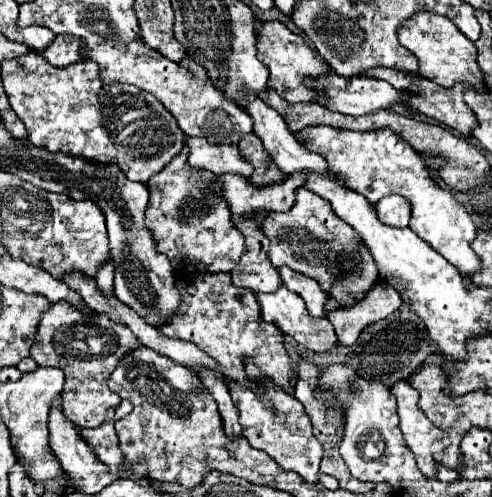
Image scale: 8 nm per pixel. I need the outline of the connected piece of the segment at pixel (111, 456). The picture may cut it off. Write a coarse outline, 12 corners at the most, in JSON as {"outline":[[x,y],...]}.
{"outline":[[113,423],[81,429],[97,459],[111,469],[121,463]]}

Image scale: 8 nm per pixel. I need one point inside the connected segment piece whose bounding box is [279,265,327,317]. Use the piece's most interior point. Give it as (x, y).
(315, 298)

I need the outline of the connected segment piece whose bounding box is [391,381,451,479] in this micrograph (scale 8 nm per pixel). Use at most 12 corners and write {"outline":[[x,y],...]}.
{"outline":[[407,381],[395,383],[399,427],[419,471],[437,479],[433,443],[451,445],[449,435],[417,407]]}

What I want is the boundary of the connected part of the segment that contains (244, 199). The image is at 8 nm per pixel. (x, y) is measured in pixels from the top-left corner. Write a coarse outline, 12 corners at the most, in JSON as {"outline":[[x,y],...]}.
{"outline":[[215,175],[213,187],[233,219],[289,211],[305,175],[253,187],[237,175]]}

